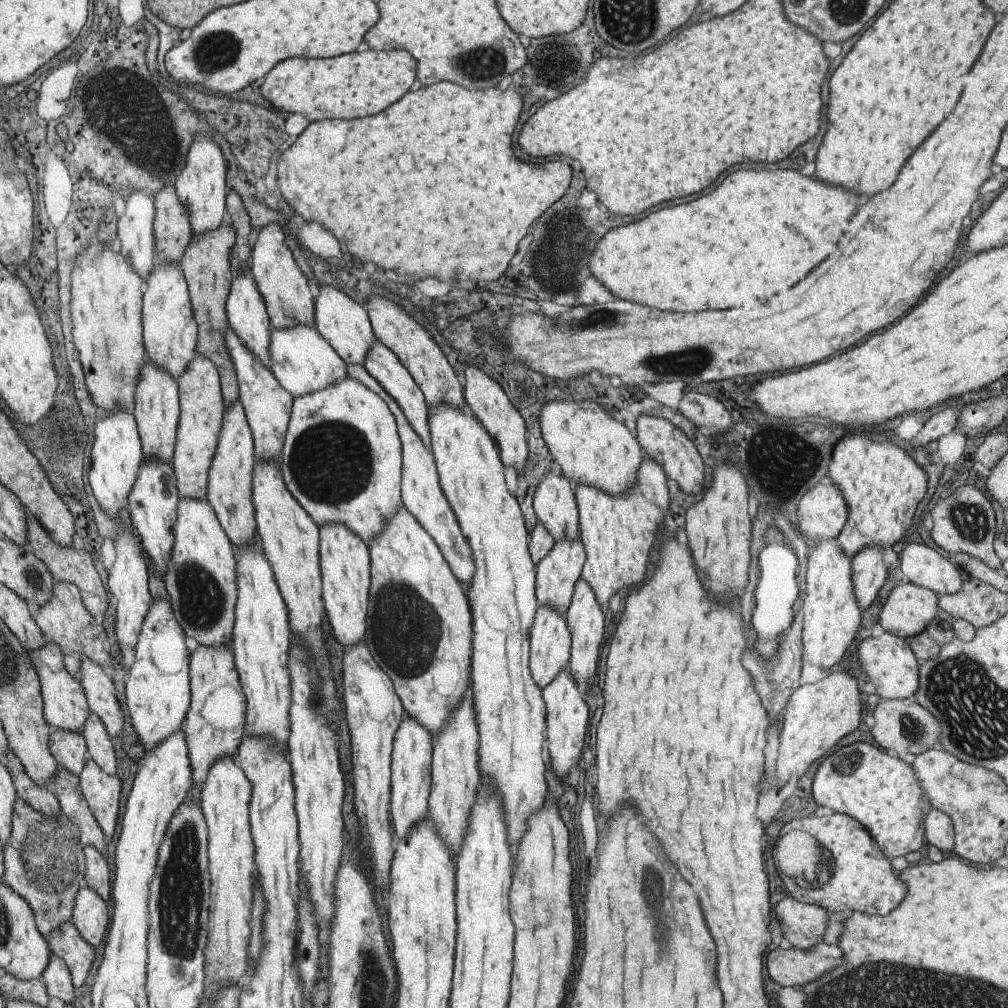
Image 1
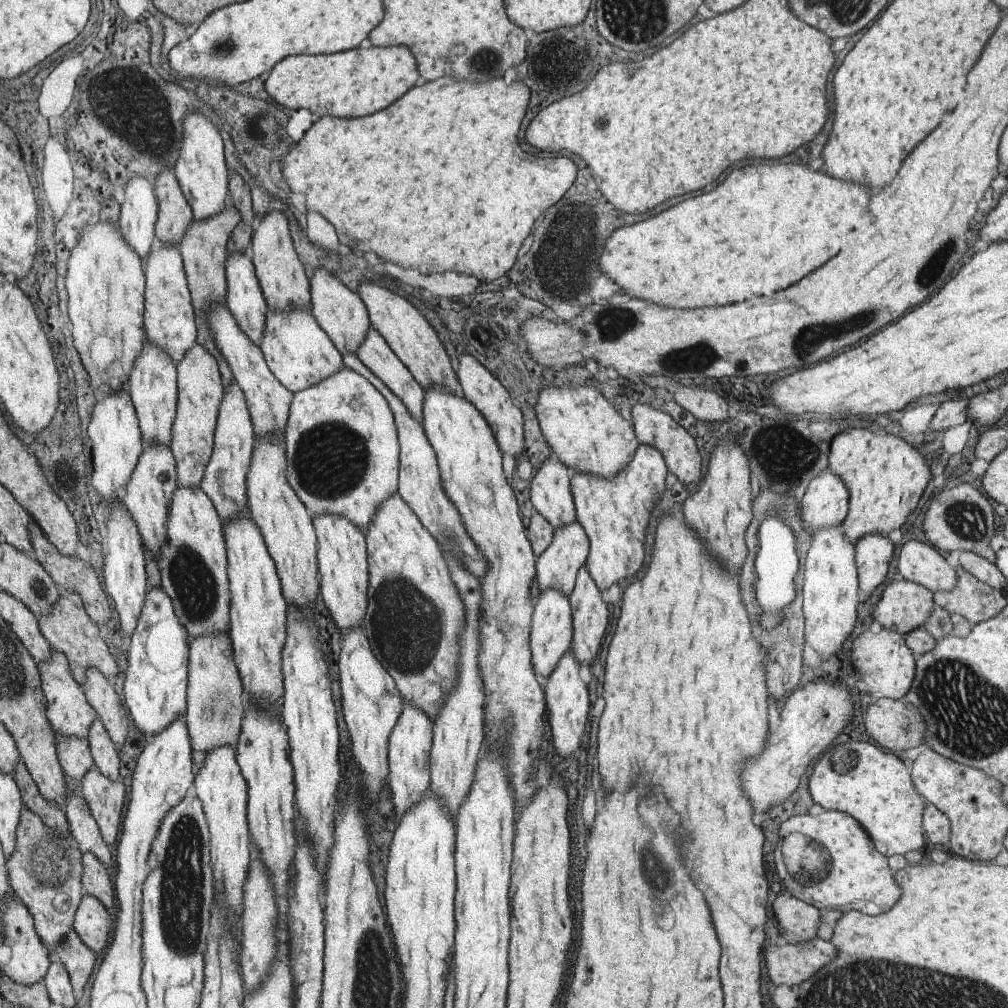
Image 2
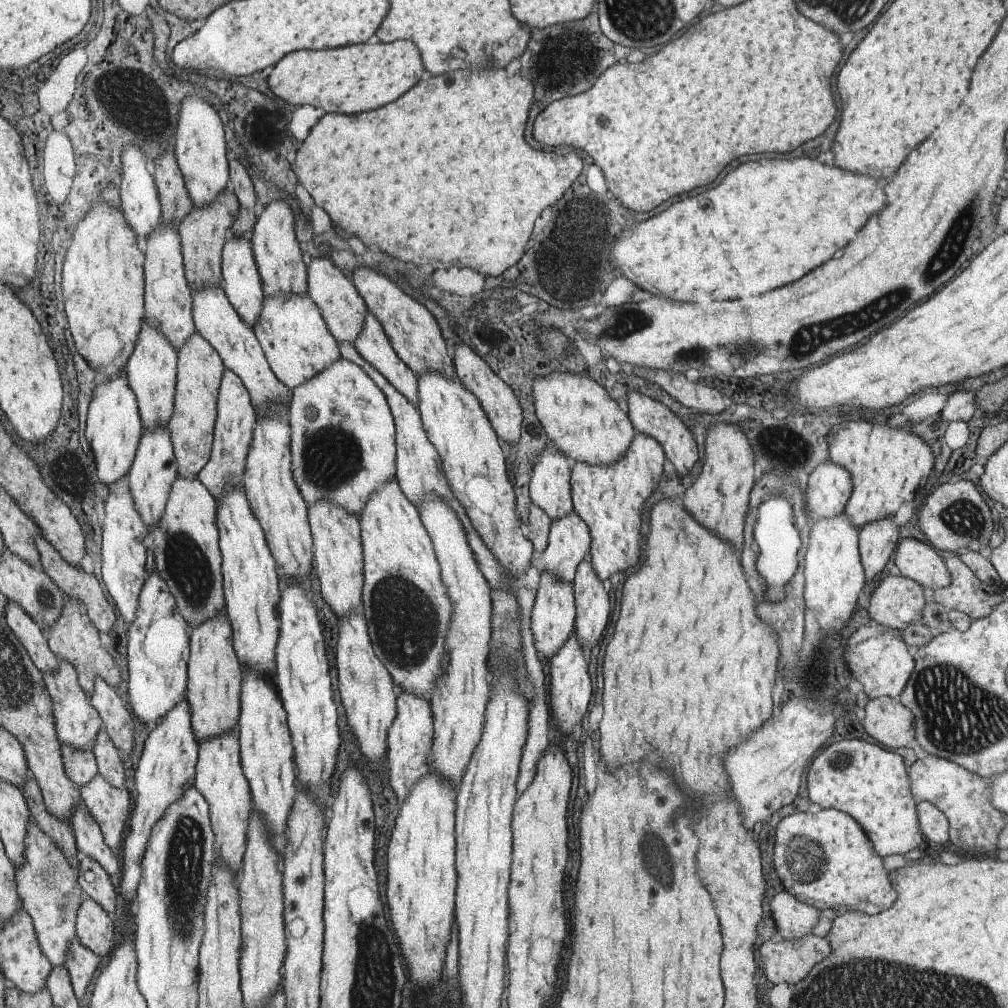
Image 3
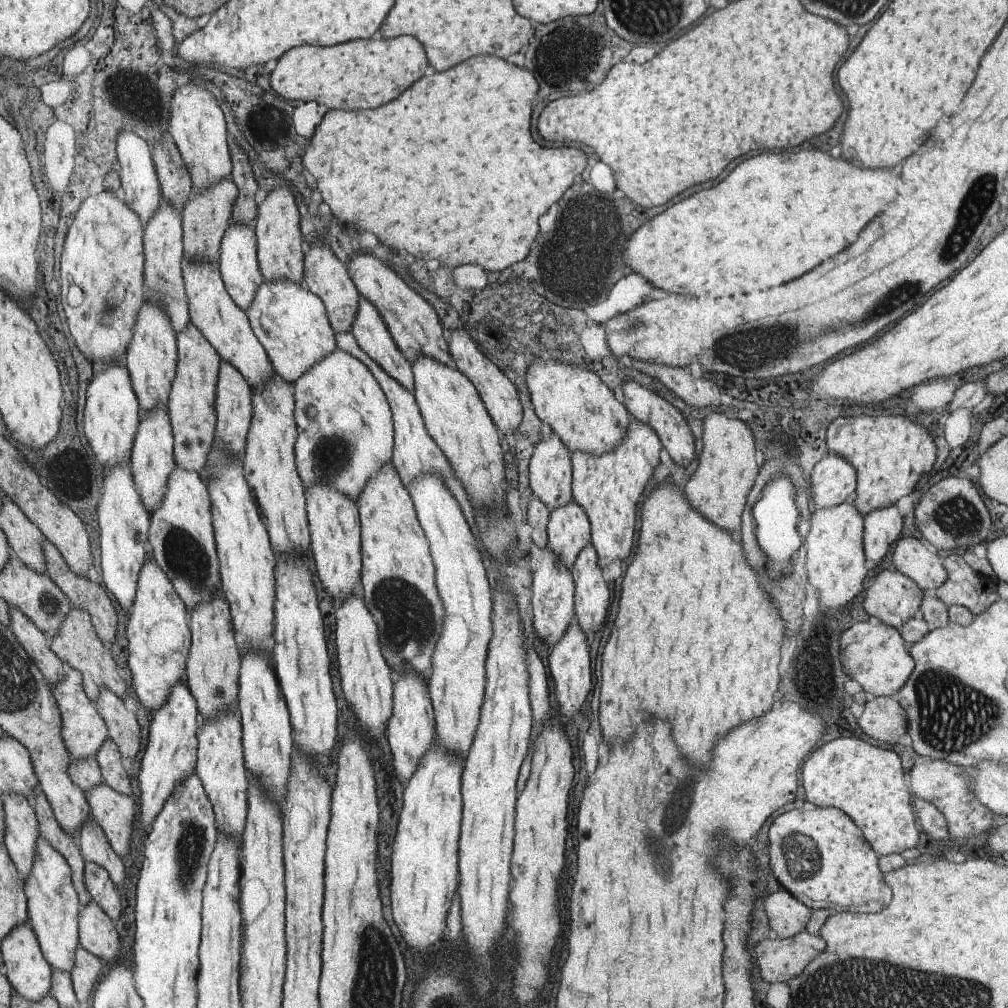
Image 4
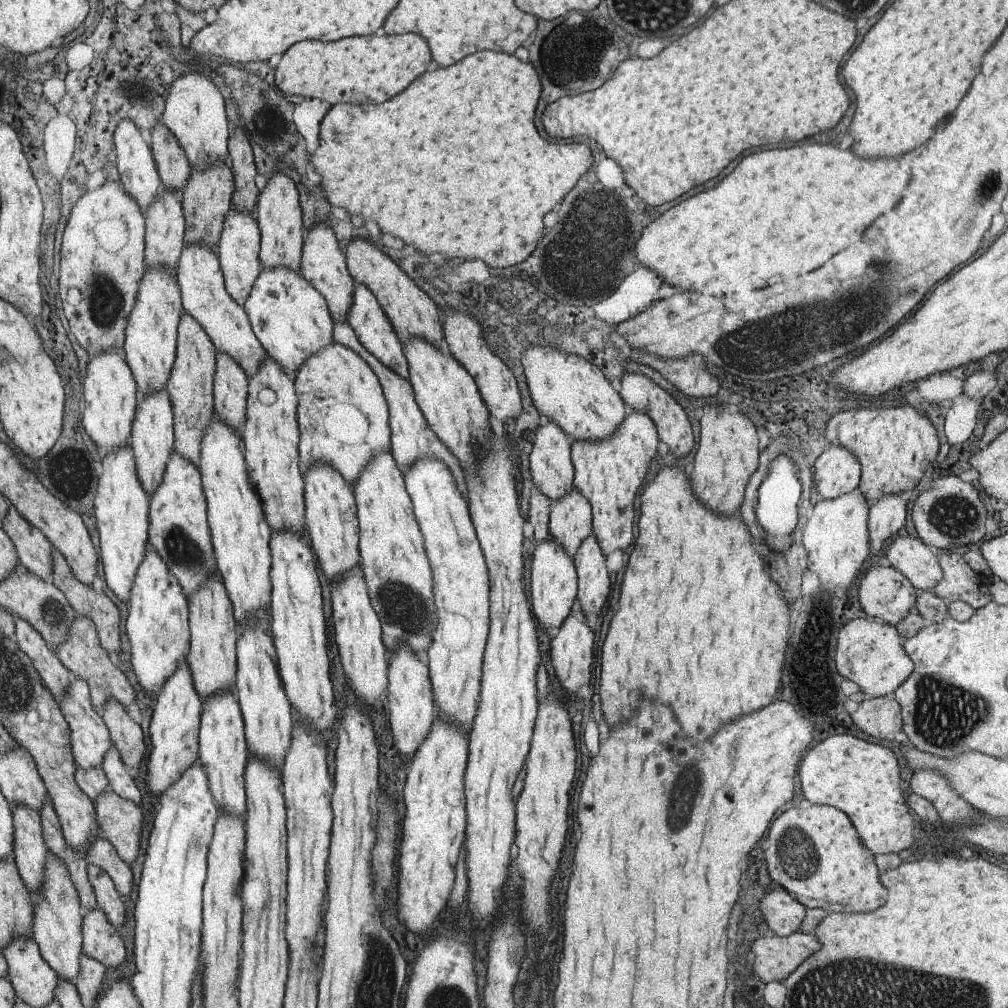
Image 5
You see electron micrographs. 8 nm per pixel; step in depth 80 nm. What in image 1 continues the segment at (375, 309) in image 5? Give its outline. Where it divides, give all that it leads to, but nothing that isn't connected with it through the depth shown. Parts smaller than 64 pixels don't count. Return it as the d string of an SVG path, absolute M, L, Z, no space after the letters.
M379 341L370 349L368 356L364 360L362 366L369 373L369 376L374 377L385 389L389 396L400 405L401 412L408 419L408 423L411 425L413 432L420 437L424 447L431 452L430 442L430 428L429 428L429 408L427 402L424 400L424 395L420 391L420 387L416 384L416 381L412 379L408 369L400 363L400 359L391 352L384 344Z

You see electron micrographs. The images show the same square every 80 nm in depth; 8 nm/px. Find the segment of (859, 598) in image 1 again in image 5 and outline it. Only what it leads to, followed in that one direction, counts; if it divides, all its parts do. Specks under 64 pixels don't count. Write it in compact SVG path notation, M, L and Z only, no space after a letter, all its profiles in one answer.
M900 495L886 496L877 499L869 506L867 513L867 536L870 556L875 556L889 540L895 536L905 520L905 504Z

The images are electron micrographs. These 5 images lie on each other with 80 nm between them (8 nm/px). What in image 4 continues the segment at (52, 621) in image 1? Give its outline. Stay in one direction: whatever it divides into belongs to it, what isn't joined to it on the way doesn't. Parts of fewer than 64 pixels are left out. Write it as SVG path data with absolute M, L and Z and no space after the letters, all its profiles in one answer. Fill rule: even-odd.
M71 606L61 628L50 639L50 647L61 660L65 660L67 666L75 669L84 677L84 691L88 698L97 700L101 688L108 688L118 697L125 692L125 682L117 676L115 670L115 662L109 656L107 648L103 648L103 644L99 642L100 637L96 635L95 628L89 613L83 607ZM103 670L103 672L101 672Z

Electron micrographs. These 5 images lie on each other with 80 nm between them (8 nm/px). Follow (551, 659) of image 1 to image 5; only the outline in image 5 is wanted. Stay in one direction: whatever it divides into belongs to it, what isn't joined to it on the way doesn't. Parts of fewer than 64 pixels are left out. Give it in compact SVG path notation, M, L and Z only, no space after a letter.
M547 537L536 544L529 566L529 607L532 616L541 628L552 634L561 626L562 620L569 614L573 601L576 600L576 570L572 558L565 554L560 544Z

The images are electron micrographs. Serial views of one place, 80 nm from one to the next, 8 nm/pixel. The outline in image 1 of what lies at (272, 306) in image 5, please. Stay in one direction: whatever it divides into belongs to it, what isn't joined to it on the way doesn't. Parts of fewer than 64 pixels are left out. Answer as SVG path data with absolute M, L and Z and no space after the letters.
M297 325L272 329L270 333L270 366L272 375L293 398L320 391L347 378L347 364L337 356L332 345L313 326Z

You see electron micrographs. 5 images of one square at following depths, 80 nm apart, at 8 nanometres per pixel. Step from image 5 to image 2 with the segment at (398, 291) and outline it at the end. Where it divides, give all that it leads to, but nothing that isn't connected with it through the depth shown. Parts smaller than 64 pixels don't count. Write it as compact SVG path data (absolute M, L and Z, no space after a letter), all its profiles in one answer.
M360 282L356 291L365 303L365 308L368 308L372 327L379 332L389 348L404 363L405 368L408 368L412 376L421 384L421 388L440 387L446 393L461 396L460 382L455 380L455 372L447 360L443 346L439 344L439 340L435 336L435 332L431 330L431 326L427 328L427 320L409 302L403 298L397 298L397 294L385 290L377 284Z

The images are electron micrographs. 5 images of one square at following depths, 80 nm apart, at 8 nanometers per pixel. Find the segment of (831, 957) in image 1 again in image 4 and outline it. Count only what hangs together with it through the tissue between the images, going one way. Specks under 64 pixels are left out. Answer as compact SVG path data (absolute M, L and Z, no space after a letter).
M803 930L788 939L764 939L755 946L755 960L765 982L786 983L825 948L824 940Z

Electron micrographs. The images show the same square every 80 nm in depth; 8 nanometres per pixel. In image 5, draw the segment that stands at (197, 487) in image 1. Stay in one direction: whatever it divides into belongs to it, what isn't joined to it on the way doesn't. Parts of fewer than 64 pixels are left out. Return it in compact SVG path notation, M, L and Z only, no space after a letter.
M183 312L176 328L174 361L164 391L172 405L172 432L175 434L172 450L185 457L192 465L200 462L202 437L215 414L212 380L216 372L216 351L202 326Z

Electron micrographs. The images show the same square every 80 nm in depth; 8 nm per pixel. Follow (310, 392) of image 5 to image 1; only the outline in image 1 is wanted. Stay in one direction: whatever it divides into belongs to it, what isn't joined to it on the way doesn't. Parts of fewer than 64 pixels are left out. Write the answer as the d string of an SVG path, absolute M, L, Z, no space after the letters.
M345 378L340 383L325 387L320 391L293 398L291 420L283 441L283 450L279 454L279 473L283 477L288 491L318 525L343 525L368 546L384 530L385 519L391 519L394 513L403 506L401 500L402 444L400 443L399 431L396 428L396 419L392 412L389 412L388 405L384 400L381 400L380 396L356 380Z

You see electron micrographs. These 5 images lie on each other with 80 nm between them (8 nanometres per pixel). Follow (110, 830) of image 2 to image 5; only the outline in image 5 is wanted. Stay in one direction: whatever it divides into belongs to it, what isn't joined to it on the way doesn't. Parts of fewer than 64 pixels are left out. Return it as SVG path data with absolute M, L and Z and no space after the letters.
M109 789L98 794L92 803L96 809L97 830L100 836L109 841L125 864L134 861L139 852L139 808Z

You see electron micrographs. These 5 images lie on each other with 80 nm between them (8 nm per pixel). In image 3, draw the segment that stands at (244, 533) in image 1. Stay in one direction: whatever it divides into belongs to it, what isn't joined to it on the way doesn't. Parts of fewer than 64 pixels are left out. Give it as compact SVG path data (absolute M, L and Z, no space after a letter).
M225 369L216 400L215 434L212 435L211 455L208 462L204 464L204 468L196 476L214 499L223 497L238 485L243 484L244 468L249 448L251 448L256 416L251 397L240 381L240 377Z

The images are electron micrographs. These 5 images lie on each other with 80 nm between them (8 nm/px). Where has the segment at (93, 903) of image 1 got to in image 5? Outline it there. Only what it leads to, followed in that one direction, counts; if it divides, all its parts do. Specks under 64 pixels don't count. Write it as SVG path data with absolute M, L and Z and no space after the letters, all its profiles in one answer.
M99 906L86 911L81 930L83 954L98 960L105 968L115 968L125 960L123 942Z

